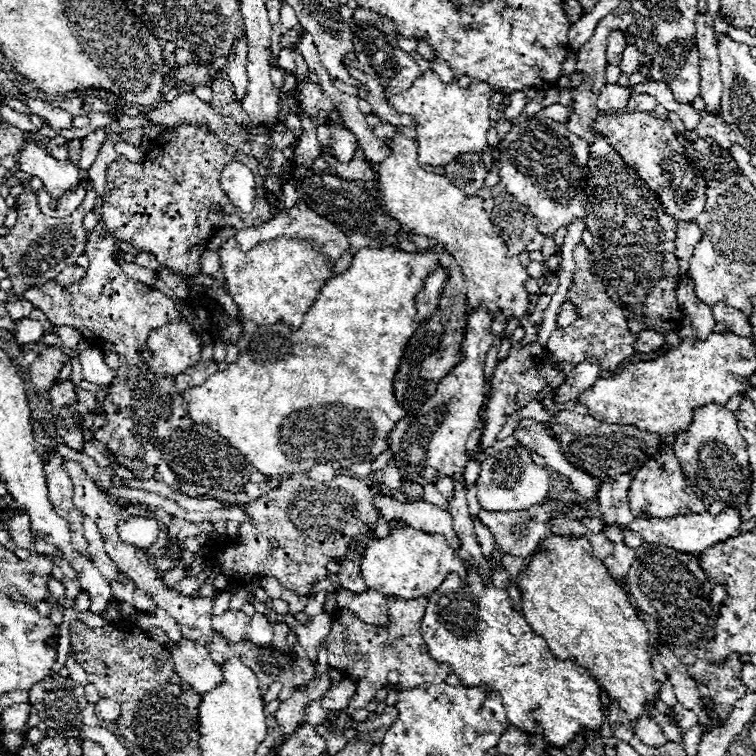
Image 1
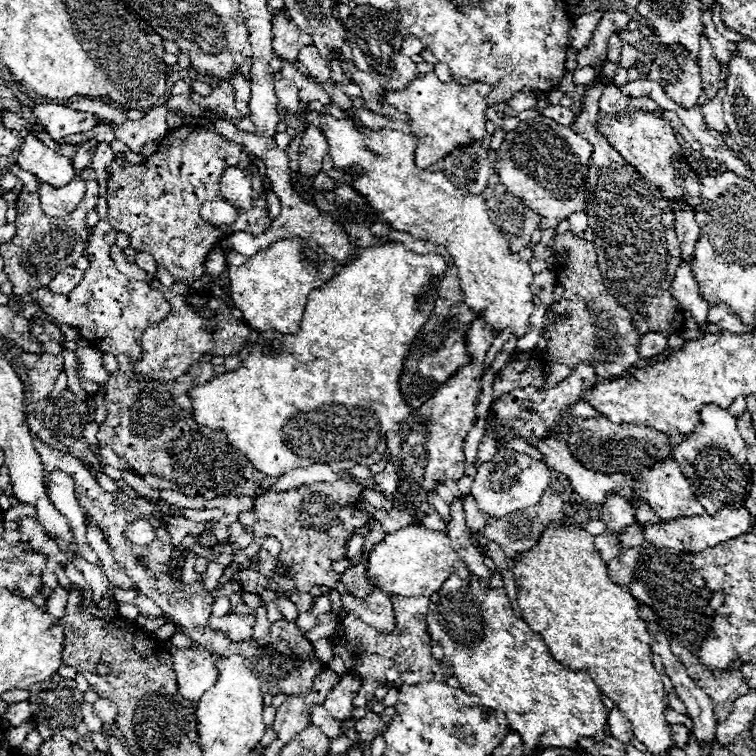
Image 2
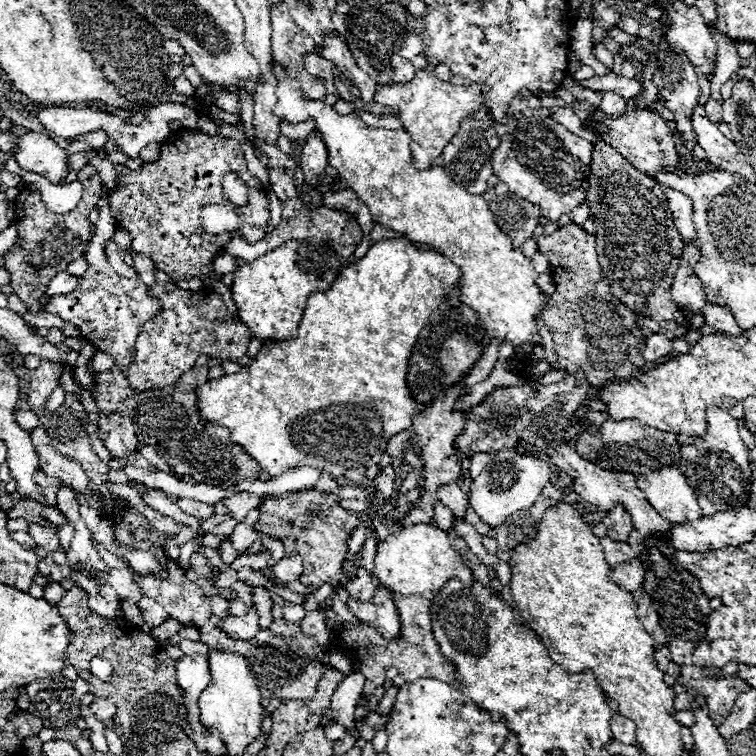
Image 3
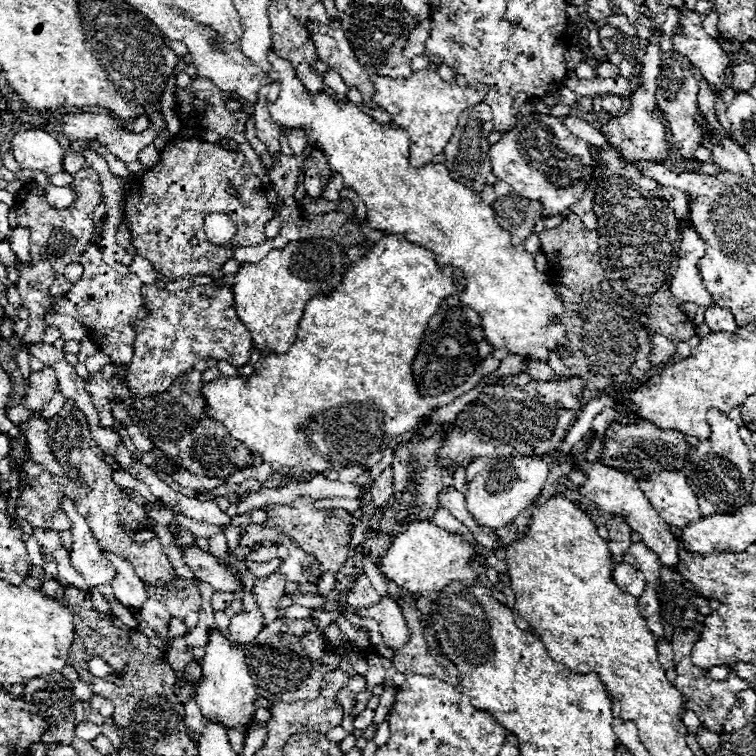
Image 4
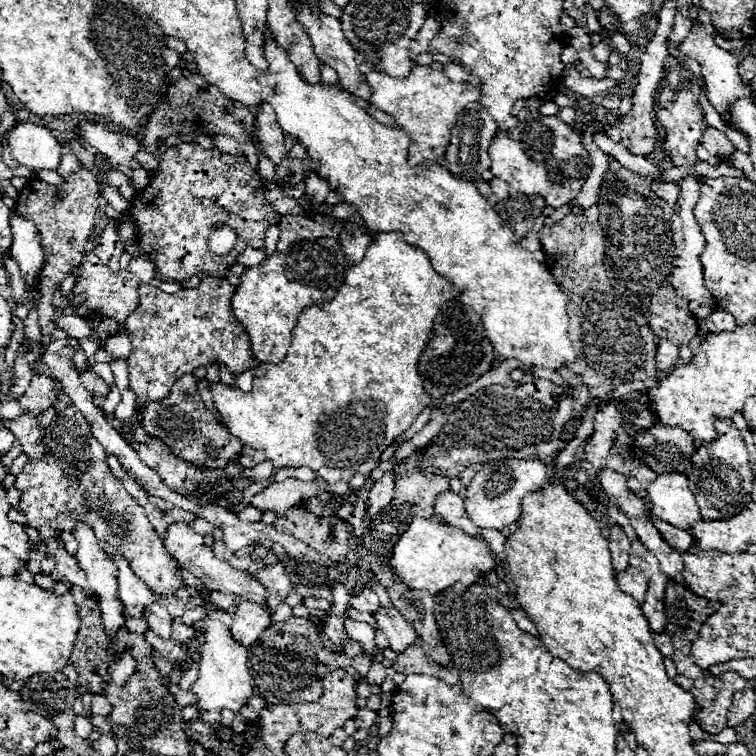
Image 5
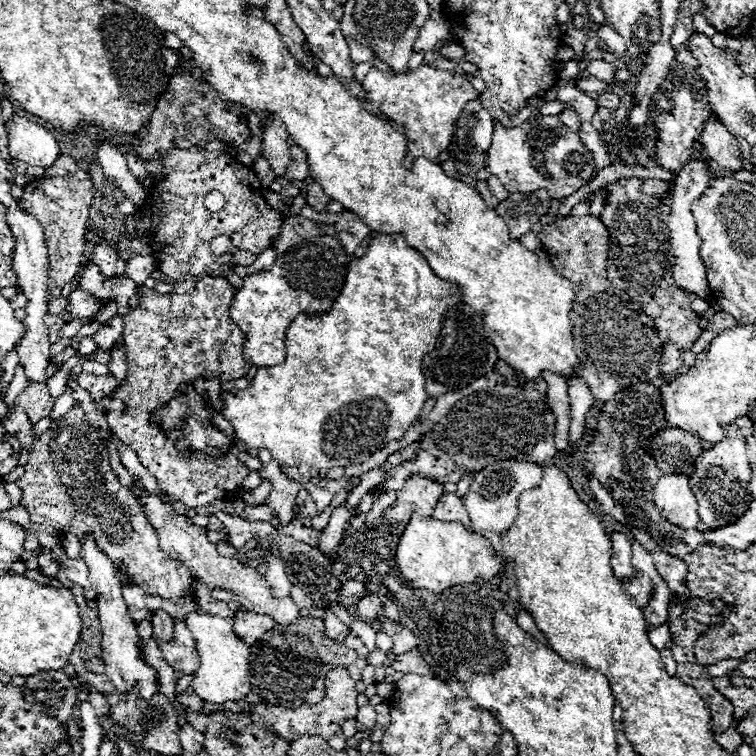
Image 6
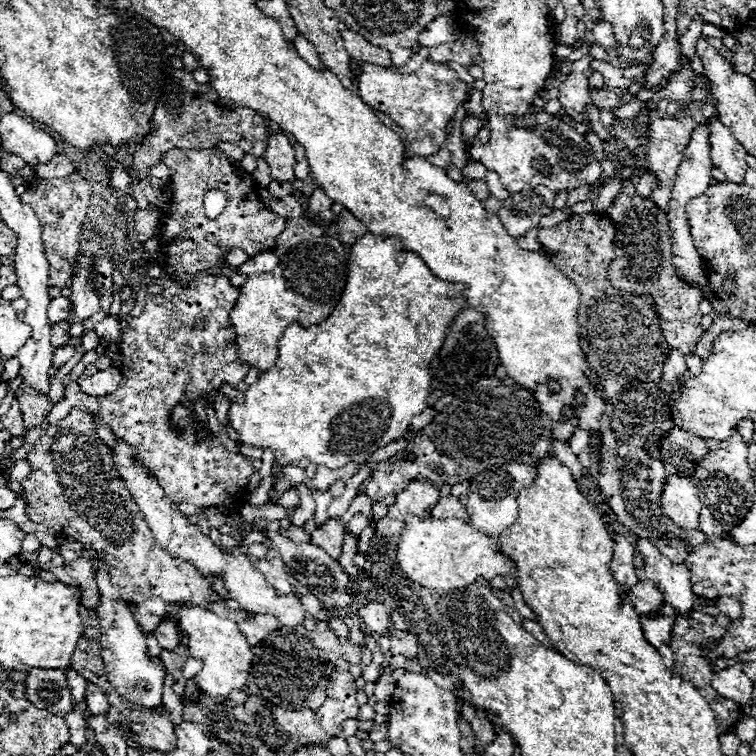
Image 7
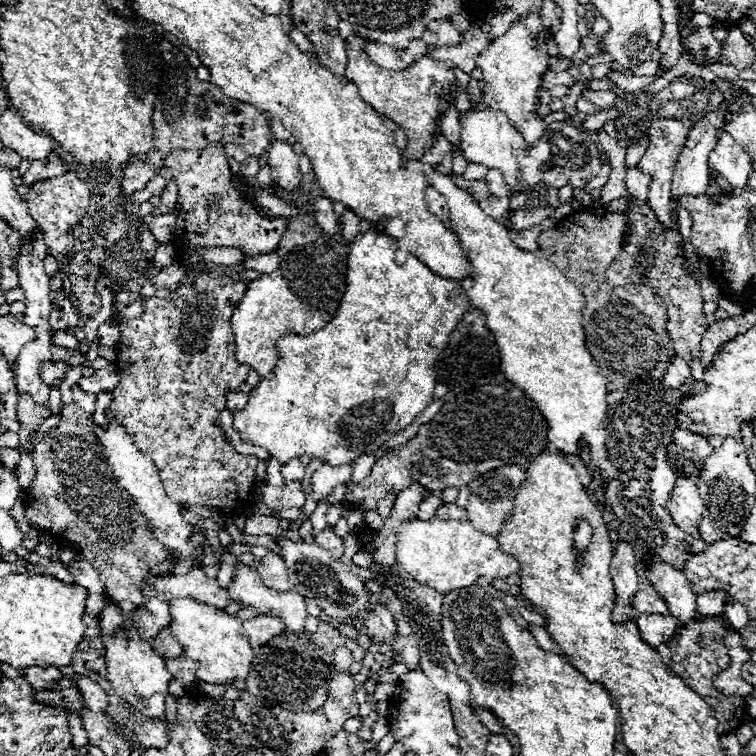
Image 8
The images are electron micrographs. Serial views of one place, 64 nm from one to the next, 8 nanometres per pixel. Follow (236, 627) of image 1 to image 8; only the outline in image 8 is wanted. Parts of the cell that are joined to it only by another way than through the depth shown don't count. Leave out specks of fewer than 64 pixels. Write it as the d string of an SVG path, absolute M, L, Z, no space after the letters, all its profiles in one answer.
M260 614L252 620L242 622L244 632L248 634L250 642L254 644L254 648L266 644L270 638L274 638L276 634L284 632L284 622L276 616L268 616L268 614Z

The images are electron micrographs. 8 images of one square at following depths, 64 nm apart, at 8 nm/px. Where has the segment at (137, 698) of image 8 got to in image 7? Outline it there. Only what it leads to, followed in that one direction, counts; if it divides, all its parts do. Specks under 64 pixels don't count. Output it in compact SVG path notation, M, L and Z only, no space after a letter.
M84 548L82 558L92 562L92 568L96 572L96 584L100 588L100 604L98 604L96 614L100 618L100 628L102 628L100 646L102 646L102 660L106 666L104 668L106 678L122 698L144 708L156 708L162 702L164 666L160 660L146 656L146 636L142 634L138 622L132 618L132 612L122 600L120 590L112 584L106 560L98 558L94 548Z

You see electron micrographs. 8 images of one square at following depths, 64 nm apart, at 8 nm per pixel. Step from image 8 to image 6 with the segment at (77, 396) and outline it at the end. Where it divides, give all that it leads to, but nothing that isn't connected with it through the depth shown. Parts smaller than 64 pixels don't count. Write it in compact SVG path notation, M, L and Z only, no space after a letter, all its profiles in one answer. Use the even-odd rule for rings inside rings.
M220 276L196 278L194 290L172 298L152 288L140 286L140 302L128 312L124 320L122 340L126 344L126 384L118 388L116 398L104 398L96 402L96 408L106 412L106 420L116 436L130 446L140 462L156 476L160 488L170 500L182 502L188 508L210 506L232 494L242 480L248 476L248 468L234 456L224 458L206 454L182 454L174 442L166 440L164 434L150 424L150 414L158 406L174 398L174 392L182 382L194 382L198 376L228 378L236 380L248 374L252 362L244 356L244 332L230 318L230 304L236 296L236 288ZM66 388L66 390L64 390L64 394L56 398L56 404L54 404L54 410L50 412L52 420L54 420L54 418L58 418L60 414L68 412L68 408L72 408L72 406L76 406L76 400L72 398L72 390L70 390L70 388ZM126 408L126 412L124 412Z

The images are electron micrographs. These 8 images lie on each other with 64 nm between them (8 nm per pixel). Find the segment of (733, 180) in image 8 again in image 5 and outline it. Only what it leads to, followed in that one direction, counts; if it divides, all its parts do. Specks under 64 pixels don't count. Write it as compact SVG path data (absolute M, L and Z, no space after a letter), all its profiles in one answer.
M714 128L704 130L700 144L714 156L730 156L734 152L734 144L722 132L718 132Z

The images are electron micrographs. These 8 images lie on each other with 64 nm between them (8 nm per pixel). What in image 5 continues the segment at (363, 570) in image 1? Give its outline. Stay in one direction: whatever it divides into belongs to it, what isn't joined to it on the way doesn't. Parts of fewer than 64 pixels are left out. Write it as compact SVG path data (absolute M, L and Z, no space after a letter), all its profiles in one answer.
M414 518L408 530L396 542L392 550L390 566L394 574L412 590L428 590L430 594L438 594L452 586L454 582L462 582L466 586L474 584L478 576L488 574L496 568L496 554L488 548L486 540L468 536L460 528L442 526L436 520Z

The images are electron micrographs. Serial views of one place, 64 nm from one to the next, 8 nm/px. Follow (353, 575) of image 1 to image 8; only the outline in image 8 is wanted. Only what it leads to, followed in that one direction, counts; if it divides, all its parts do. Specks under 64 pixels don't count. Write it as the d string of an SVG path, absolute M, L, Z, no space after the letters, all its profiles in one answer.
M376 606L364 614L364 626L366 634L372 638L372 642L382 644L382 642L392 642L396 636L396 620L392 612L384 606Z

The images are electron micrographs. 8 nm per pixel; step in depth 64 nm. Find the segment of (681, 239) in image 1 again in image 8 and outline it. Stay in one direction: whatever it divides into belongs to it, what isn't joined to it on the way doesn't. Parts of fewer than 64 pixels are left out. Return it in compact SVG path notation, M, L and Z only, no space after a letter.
M628 168L626 170L626 188L632 196L646 200L648 190L650 190L650 176L644 176L644 172L640 172L638 168Z

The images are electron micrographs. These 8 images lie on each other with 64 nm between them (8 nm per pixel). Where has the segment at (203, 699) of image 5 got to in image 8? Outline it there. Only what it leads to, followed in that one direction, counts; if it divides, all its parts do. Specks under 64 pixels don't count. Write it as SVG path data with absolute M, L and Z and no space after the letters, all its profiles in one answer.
M192 598L172 600L170 614L172 614L172 624L170 624L172 634L184 646L186 656L200 662L200 668L196 672L196 678L200 682L224 684L224 682L232 682L236 678L248 676L254 650L248 642L248 636L244 634L242 624L234 616L228 616L226 612L214 606L200 604Z

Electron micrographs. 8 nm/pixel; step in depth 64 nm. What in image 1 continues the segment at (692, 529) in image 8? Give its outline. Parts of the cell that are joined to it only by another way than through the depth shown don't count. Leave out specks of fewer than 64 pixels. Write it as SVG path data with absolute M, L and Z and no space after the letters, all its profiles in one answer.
M660 444L660 452L656 452L656 456L652 460L648 460L648 464L644 464L634 474L628 500L630 500L630 508L632 508L634 516L648 514L652 518L670 518L670 516L678 516L678 514L702 514L704 512L702 500L688 486L688 482L682 474L682 466L678 464L674 450L668 444Z

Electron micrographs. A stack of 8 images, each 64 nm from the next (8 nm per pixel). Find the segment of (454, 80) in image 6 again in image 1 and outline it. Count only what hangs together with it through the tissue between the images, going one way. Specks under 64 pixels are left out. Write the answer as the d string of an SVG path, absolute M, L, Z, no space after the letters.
M424 72L414 80L412 88L394 96L388 96L388 104L394 106L402 114L410 114L416 118L418 126L418 160L420 164L446 166L460 154L484 154L486 148L486 132L490 130L490 100L492 86L478 82L468 88L460 88L458 84L442 82L438 74Z

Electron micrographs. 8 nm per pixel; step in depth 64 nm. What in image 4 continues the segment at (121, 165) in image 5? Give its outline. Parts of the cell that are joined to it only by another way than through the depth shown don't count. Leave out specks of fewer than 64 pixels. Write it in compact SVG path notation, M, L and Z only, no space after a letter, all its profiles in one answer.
M160 110L152 112L148 118L150 118L150 126L148 126L144 132L138 132L138 134L136 134L136 132L130 132L130 130L126 130L126 128L122 128L120 122L118 122L114 116L110 116L110 114L68 112L68 114L50 114L50 116L44 118L44 120L46 120L48 124L52 124L56 132L62 132L62 134L66 134L66 136L70 136L70 138L92 140L92 138L96 136L96 138L100 138L100 142L102 142L114 156L118 156L118 158L124 160L124 162L132 162L132 160L138 160L138 152L140 152L142 148L146 148L148 144L152 144L152 142L156 140L156 136L158 136L162 130L166 130L166 118L164 118L164 114L162 114Z

